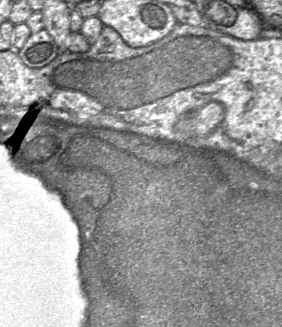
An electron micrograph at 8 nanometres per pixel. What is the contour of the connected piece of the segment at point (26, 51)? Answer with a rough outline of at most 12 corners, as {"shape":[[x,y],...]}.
{"shape":[[32,33],[17,54],[28,67],[42,68],[59,49],[49,33]]}

